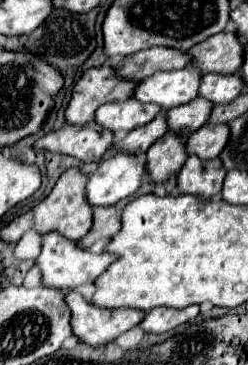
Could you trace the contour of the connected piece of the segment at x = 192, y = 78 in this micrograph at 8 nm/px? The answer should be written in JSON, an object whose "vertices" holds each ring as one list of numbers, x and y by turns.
{"vertices":[[191,66,183,70,159,72,139,82,133,92,133,98,143,104,157,104,163,110,181,106,197,96,199,78,201,78,199,70,197,68,193,70]]}

